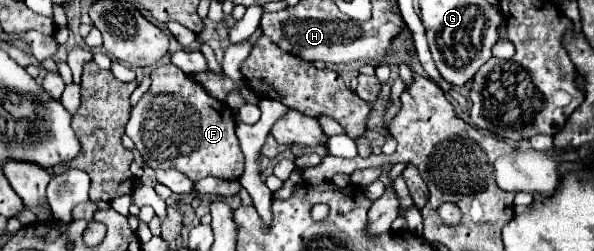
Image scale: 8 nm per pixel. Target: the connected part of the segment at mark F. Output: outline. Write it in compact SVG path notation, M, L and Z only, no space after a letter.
M168 63L162 67L156 67L152 73L152 85L150 89L142 95L140 103L134 105L130 113L130 121L126 125L126 135L134 141L136 149L144 157L144 161L152 169L178 169L184 173L188 179L198 181L202 177L220 177L234 181L244 173L244 155L238 145L236 133L234 133L234 121L232 121L232 111L228 105L222 105L214 97L206 93L202 85L186 77L176 65Z

